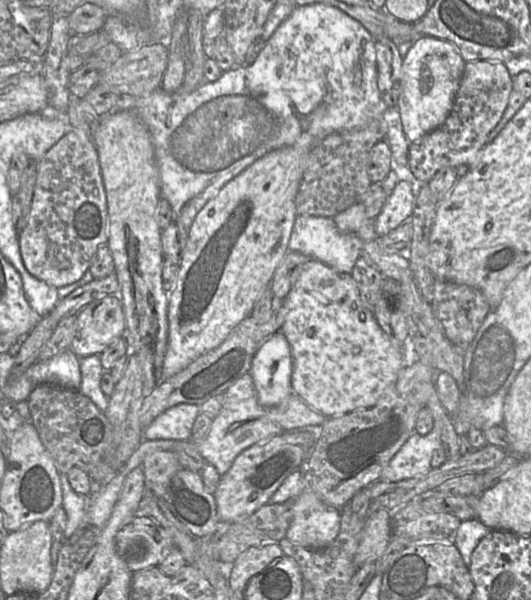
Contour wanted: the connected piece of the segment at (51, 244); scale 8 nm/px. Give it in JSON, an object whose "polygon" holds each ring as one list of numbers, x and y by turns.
{"polygon":[[70,128,68,132,55,145,53,145,39,161,30,213,25,227,19,232,21,256,26,269,31,275,58,289,80,280,85,272,89,270,92,259,98,248,107,244,107,240,108,209,98,153,94,142,87,137,83,131]]}

